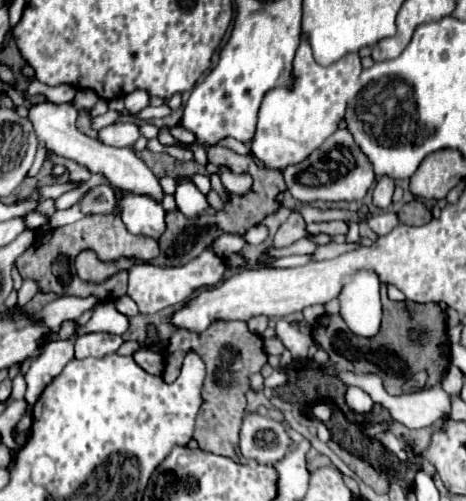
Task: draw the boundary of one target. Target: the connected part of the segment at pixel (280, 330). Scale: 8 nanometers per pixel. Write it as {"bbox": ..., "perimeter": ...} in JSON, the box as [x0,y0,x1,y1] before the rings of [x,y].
{"bbox":[275,321,313,359],"perimeter":[[[277,321],[275,325],[275,333],[277,337],[285,343],[285,347],[291,351],[293,359],[303,359],[307,357],[307,349],[313,345],[313,339],[309,335],[299,333],[293,325],[289,325],[287,321]]]}

